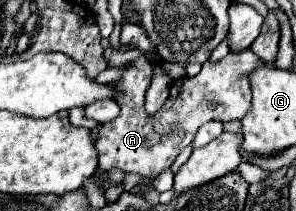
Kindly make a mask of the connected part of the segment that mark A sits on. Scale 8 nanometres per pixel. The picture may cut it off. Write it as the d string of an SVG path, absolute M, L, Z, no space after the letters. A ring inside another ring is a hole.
M249 49L229 53L215 63L207 61L195 77L185 77L179 83L173 81L169 99L165 101L161 111L149 117L145 113L144 100L152 77L152 66L144 57L134 60L133 71L129 67L115 83L123 91L123 95L115 99L121 105L119 117L98 126L99 139L95 143L95 149L99 151L99 169L119 167L127 173L157 177L161 171L173 165L179 151L193 141L197 129L205 121L235 121L243 119L251 111L249 75L259 65L263 65L263 61L259 61Z

